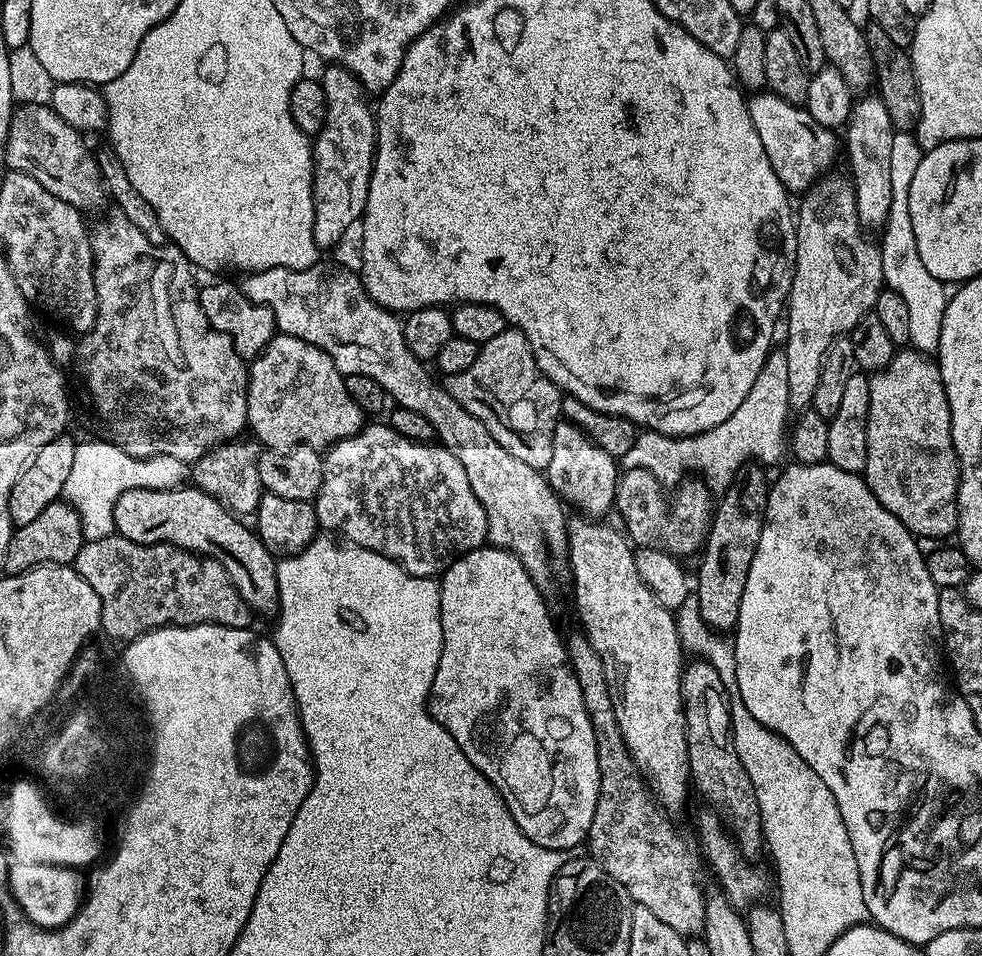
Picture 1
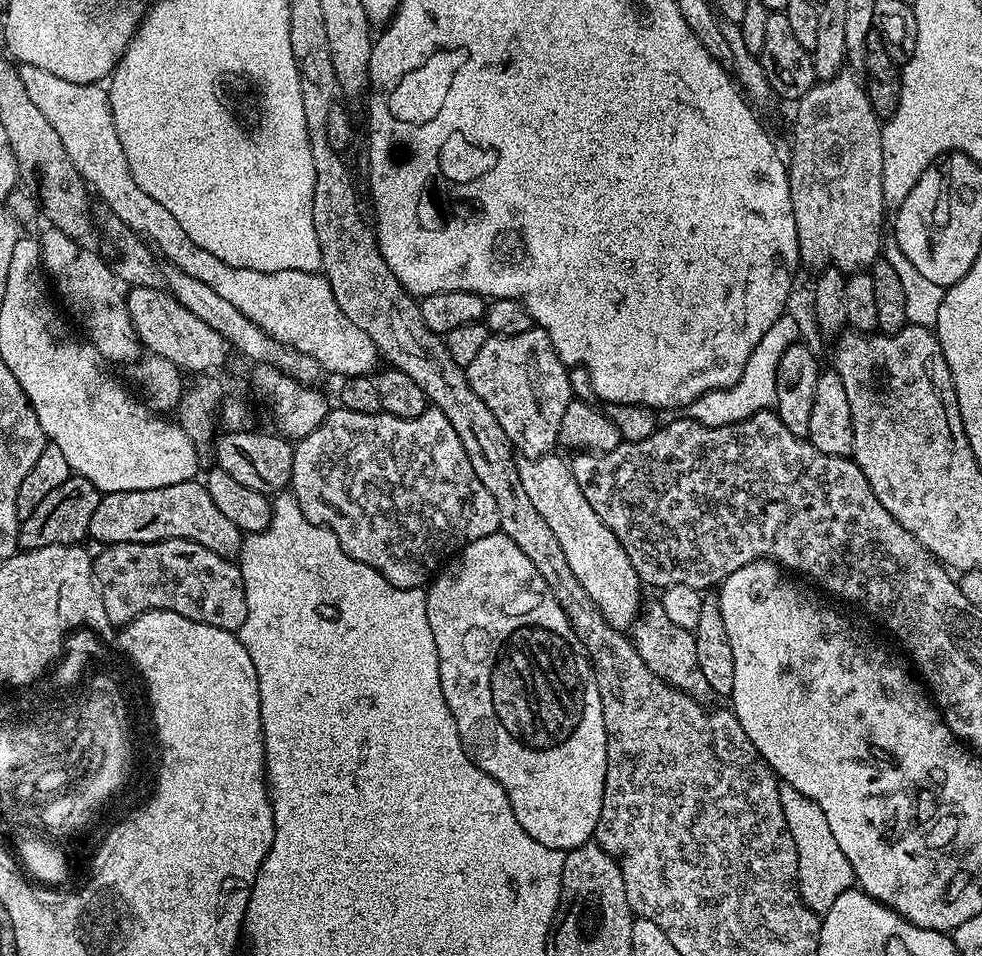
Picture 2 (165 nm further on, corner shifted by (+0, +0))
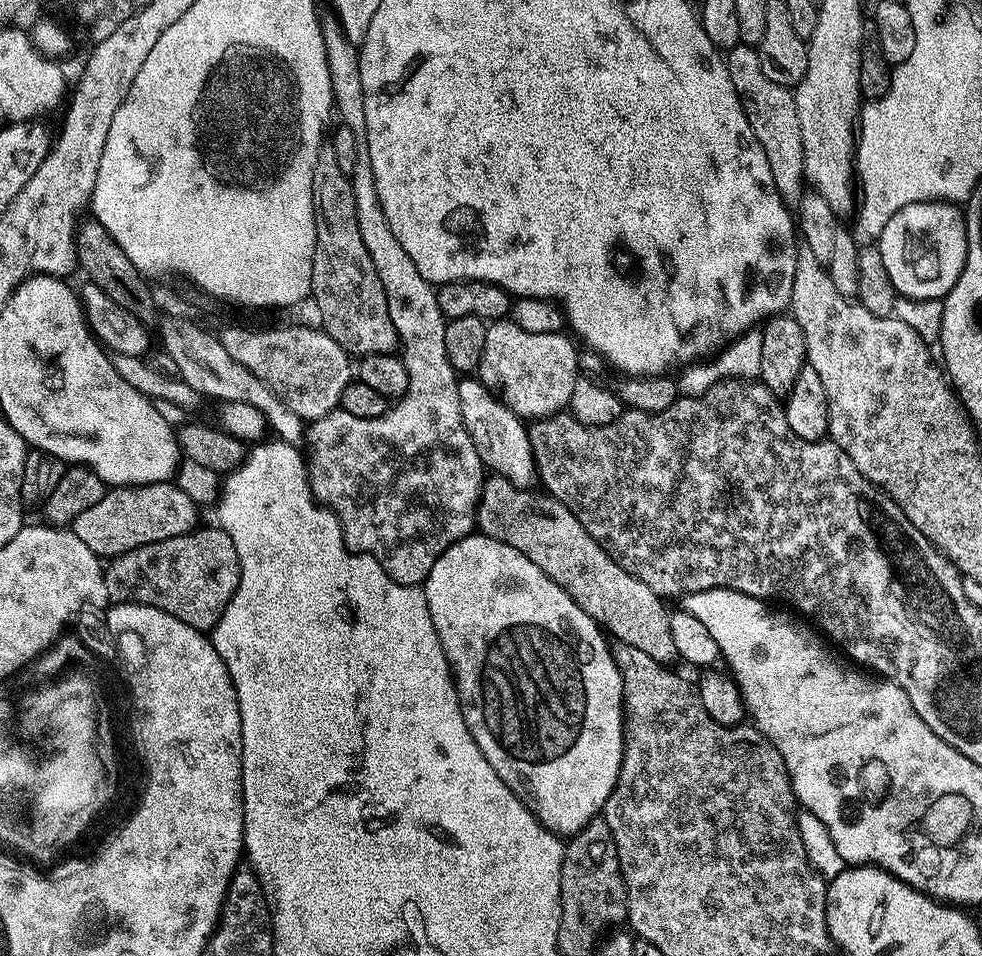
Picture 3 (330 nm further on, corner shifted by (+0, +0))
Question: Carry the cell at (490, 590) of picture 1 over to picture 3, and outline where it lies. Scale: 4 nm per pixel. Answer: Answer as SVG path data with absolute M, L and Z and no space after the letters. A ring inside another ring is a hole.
M473 534L454 542L454 546L447 548L438 558L438 562L430 566L430 574L424 579L422 587L426 594L426 606L430 606L434 630L438 630L438 642L442 642L448 667L452 669L464 721L470 734L474 734L474 742L478 742L478 750L486 754L486 762L494 766L494 774L498 774L498 778L502 778L502 782L506 782L510 790L514 790L519 800L550 831L561 838L575 836L603 813L606 798L610 798L618 782L624 757L624 677L612 656L605 629L594 618L590 618L590 614L586 614L586 610L582 610L582 606L578 606L578 602L574 602L574 598L570 598L570 594L566 594L566 590L562 590L558 582L538 570L538 566L534 566L534 562L530 562L526 554L514 550L514 546L506 546L506 542L492 536Z

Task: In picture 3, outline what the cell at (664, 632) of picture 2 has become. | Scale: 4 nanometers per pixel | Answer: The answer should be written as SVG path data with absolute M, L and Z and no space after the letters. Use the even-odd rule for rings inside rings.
M492 474L484 481L484 488L480 492L480 505L476 508L476 523L479 531L486 536L506 542L506 546L514 546L538 570L545 572L550 579L558 582L590 618L594 618L601 628L607 630L622 644L638 646L650 658L661 662L672 662L677 659L674 637L670 634L670 608L667 608L665 597L659 596L642 578L630 574L607 550L585 530L582 522L561 502L540 490L519 488L511 484L506 478Z

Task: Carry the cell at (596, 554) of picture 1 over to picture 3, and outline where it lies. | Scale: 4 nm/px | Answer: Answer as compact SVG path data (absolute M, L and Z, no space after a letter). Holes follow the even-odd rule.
M464 378L458 383L458 406L462 406L462 422L482 458L485 469L489 473L506 478L519 488L532 488L537 483L536 459L532 453L532 443L528 437L525 421L516 415L513 408L509 408L493 389L489 388L479 378Z

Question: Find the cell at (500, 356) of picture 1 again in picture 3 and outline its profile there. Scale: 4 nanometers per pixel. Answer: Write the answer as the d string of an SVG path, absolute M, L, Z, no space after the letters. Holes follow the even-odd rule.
M511 318L493 320L486 330L486 350L478 369L479 379L495 390L500 399L516 411L521 418L554 416L568 408L570 394L574 394L574 382L581 375L580 352L572 345L573 337L564 332L554 334L530 334L522 330Z

